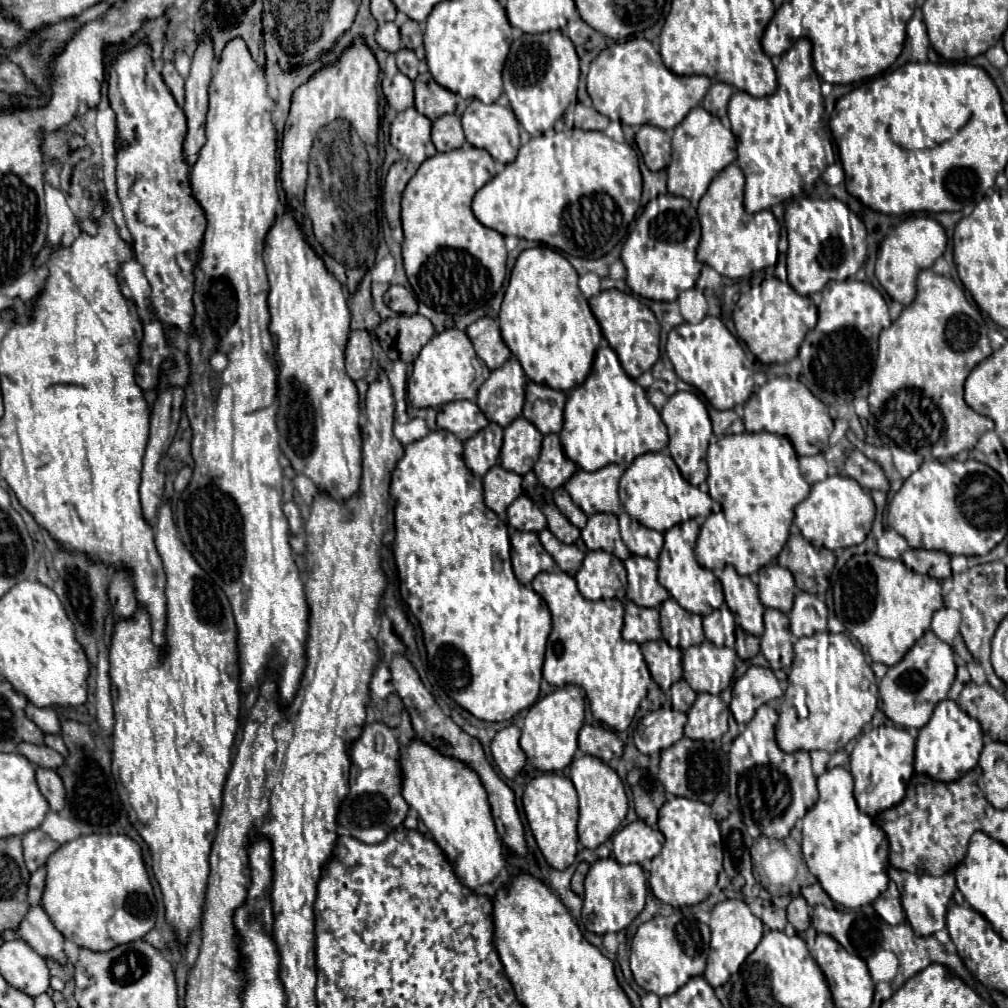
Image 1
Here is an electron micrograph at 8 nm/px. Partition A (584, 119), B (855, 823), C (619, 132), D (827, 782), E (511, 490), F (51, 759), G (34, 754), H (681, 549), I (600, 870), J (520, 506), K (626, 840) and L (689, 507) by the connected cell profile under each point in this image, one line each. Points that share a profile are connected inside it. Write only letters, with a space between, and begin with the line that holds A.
A
B D
C
E
F G
H
I
J
K
L

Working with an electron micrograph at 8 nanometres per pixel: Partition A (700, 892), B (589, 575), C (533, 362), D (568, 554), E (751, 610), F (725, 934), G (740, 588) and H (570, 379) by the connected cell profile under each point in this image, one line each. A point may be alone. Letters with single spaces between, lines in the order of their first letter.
A
B
C H
D
E G
F

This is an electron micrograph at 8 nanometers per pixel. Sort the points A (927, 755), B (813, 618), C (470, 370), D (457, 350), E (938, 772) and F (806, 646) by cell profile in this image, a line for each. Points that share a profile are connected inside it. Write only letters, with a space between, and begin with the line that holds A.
A E
B
C D
F

